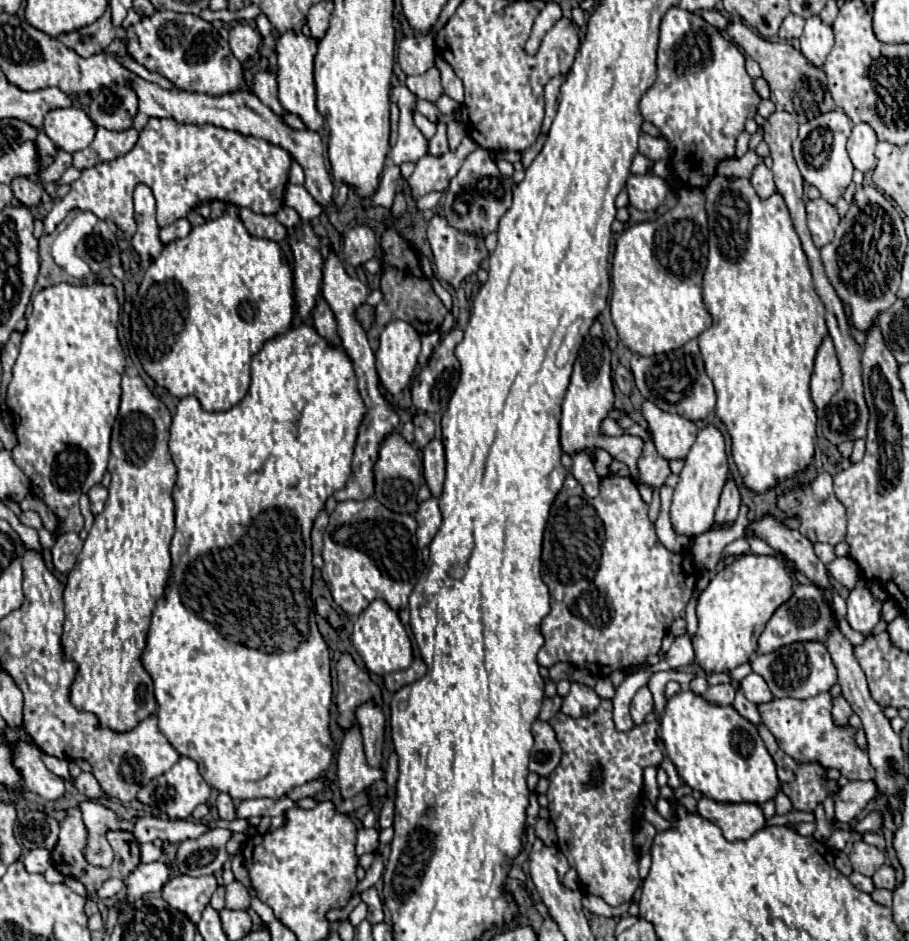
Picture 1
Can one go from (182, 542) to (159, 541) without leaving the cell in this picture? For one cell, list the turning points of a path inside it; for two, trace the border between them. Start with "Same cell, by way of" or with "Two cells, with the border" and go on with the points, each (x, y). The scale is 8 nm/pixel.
Two cells, with the border (150, 620), (152, 619), (157, 601), (160, 600), (165, 592), (172, 563), (170, 544), (175, 530), (172, 492), (177, 480), (177, 470), (173, 463)

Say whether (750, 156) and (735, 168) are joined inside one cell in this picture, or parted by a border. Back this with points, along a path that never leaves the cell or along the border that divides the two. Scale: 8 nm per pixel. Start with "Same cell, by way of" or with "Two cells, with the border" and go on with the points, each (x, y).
Same cell, by way of (737, 168)

